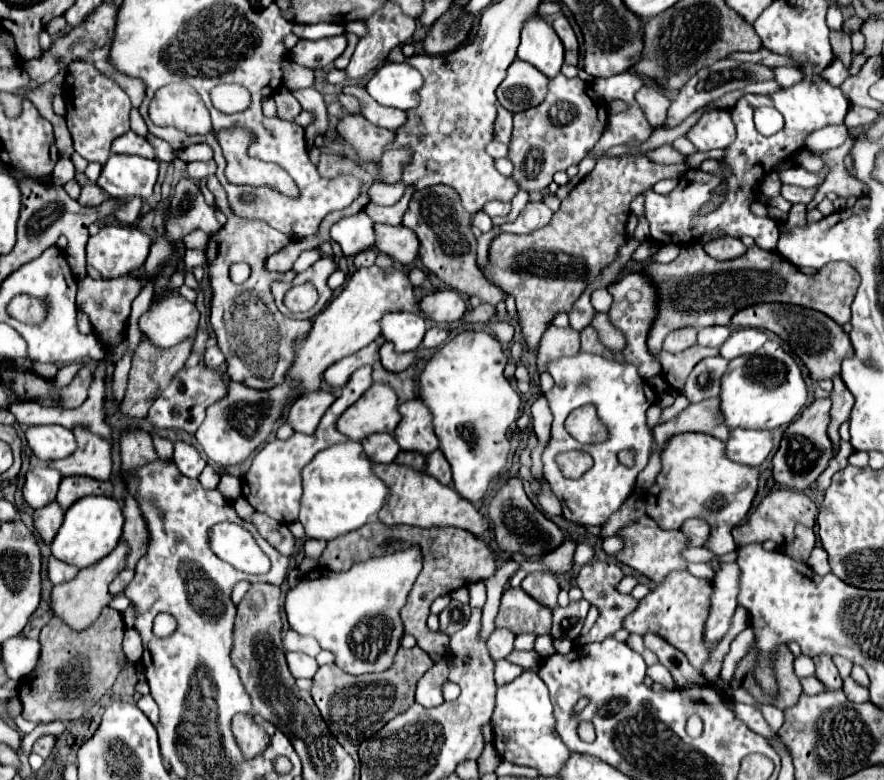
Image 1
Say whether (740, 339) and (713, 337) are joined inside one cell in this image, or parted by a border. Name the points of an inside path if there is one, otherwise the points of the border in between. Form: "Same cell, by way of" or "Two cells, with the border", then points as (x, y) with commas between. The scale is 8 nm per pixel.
Two cells, with the border (720, 349), (721, 346), (729, 339), (729, 336), (731, 336), (733, 328)

